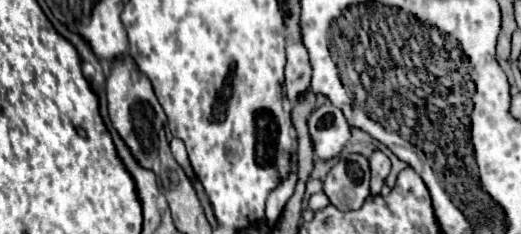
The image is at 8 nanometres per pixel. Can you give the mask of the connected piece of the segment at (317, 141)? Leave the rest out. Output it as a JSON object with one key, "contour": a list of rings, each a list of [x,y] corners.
{"contour":[[[322,104],[308,118],[310,136],[314,142],[314,152],[318,158],[328,160],[340,154],[344,144],[350,140],[350,124],[342,110],[332,104]]]}

